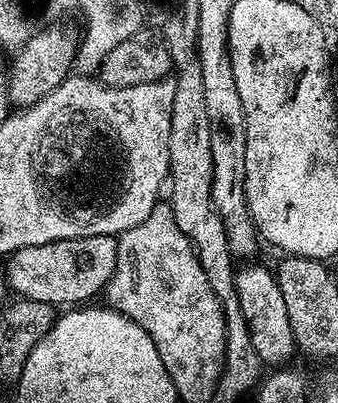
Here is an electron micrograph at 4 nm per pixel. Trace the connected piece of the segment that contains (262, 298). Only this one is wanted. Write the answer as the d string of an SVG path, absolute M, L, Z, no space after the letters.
M245 264L233 275L235 288L239 296L240 308L247 320L247 326L251 332L251 342L255 344L257 355L262 363L273 365L273 368L281 368L292 354L298 353L295 332L291 330L291 319L287 316L287 303L283 301L283 292L279 292L277 275L272 269L265 266L253 266L257 264Z

